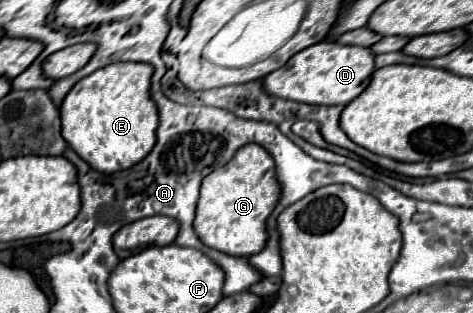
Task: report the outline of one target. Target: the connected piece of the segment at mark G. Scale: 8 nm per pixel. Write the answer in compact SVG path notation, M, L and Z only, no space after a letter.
M244 144L236 156L210 172L200 186L194 230L200 240L232 256L258 254L268 240L266 220L280 198L280 184L272 156L260 144Z

